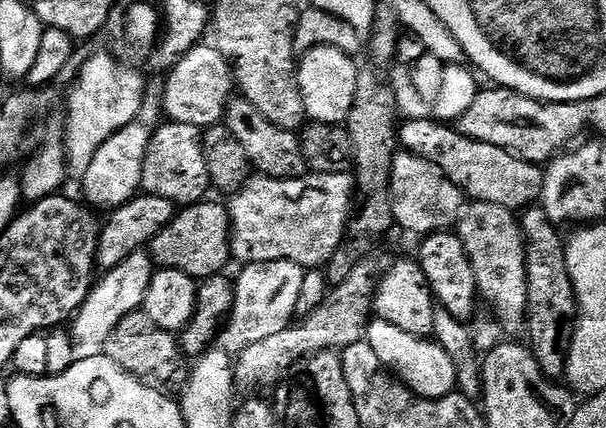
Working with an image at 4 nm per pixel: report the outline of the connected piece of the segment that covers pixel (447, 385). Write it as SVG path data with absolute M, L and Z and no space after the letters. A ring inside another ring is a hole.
M377 319L371 320L364 339L372 347L372 351L376 351L376 359L380 359L383 367L390 370L416 396L435 401L455 392L458 384L457 367L453 365L448 352L434 339L408 335L408 331L400 331L400 327L392 327L392 323Z

